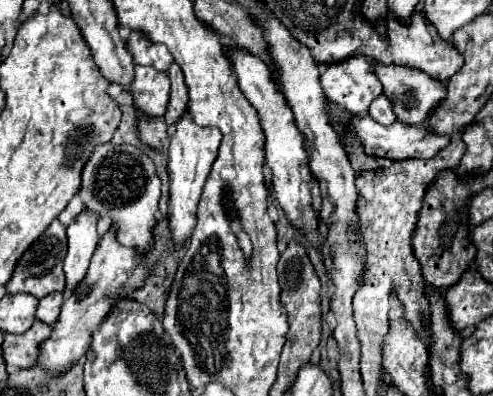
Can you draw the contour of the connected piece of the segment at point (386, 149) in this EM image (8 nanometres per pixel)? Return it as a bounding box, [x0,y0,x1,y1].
[348,116,448,160]

